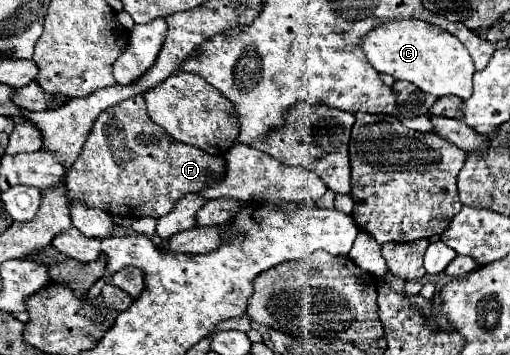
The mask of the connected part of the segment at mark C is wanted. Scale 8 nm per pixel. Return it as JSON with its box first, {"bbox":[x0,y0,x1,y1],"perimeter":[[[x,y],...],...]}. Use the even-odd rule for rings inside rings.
{"bbox":[360,19,474,99],"perimeter":[[[418,19],[386,21],[360,39],[360,49],[378,73],[410,81],[426,93],[436,97],[456,95],[460,99],[468,99],[472,95],[474,63],[466,47],[452,33],[446,33],[440,27]]]}

